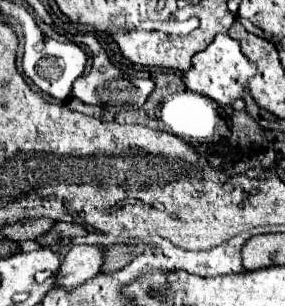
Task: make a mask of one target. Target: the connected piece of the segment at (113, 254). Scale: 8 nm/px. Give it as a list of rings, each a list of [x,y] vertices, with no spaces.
[[[111,246],[105,250],[105,260],[103,260],[103,274],[113,274],[117,270],[121,270],[127,262],[131,262],[137,254],[141,254],[145,250],[145,246]]]

